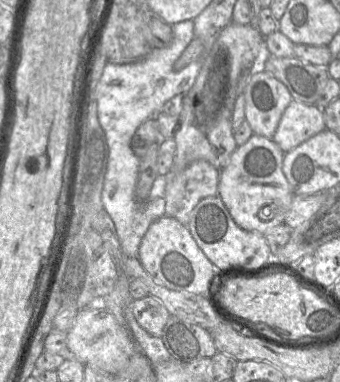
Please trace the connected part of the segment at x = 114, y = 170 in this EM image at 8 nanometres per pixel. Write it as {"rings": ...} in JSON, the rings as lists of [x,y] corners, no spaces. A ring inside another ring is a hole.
{"rings":[[[193,20],[182,21],[171,25],[171,29],[172,41],[168,47],[152,48],[144,59],[135,63],[114,64],[108,62],[96,86],[98,119],[105,132],[109,146],[109,158],[102,191],[102,203],[104,209],[108,212],[115,224],[122,251],[129,257],[138,257],[142,238],[146,234],[148,228],[154,221],[165,216],[164,197],[152,198],[145,203],[139,203],[136,199],[135,189],[138,180],[140,158],[131,148],[132,137],[143,122],[156,117],[168,100],[175,95],[181,93],[186,94],[186,92],[189,91],[195,83],[205,60],[205,57],[201,56],[198,60],[191,62],[182,70],[175,71],[173,68],[174,62],[180,57],[182,52],[194,38],[194,23]]]}

